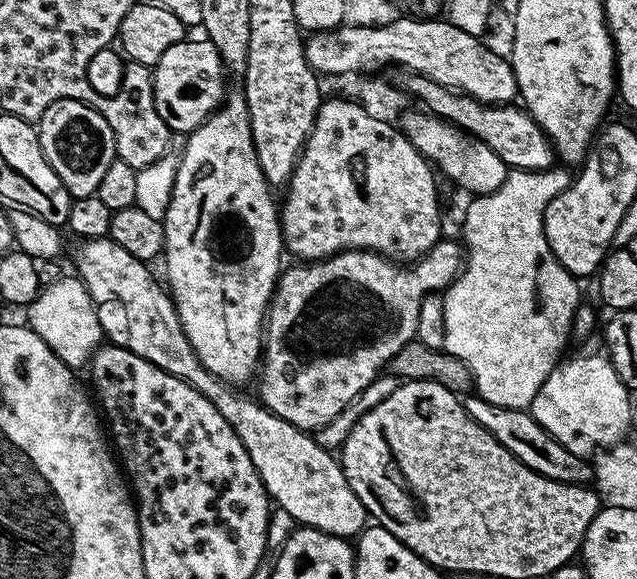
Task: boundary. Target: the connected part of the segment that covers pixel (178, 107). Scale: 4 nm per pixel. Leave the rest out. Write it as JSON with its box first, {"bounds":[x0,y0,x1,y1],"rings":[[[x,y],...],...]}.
{"bounds":[151,39,226,135],"rings":[[[185,39],[174,43],[151,70],[154,107],[173,134],[187,135],[220,108],[226,92],[226,70],[211,41]]]}

